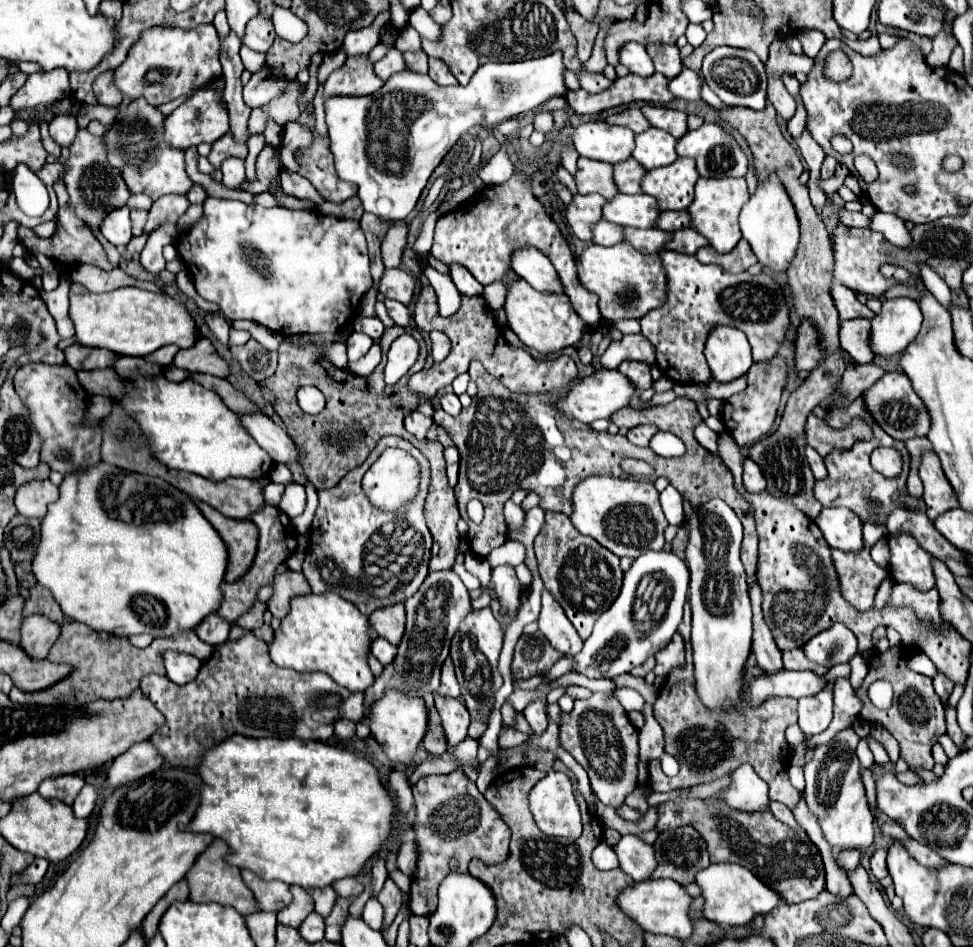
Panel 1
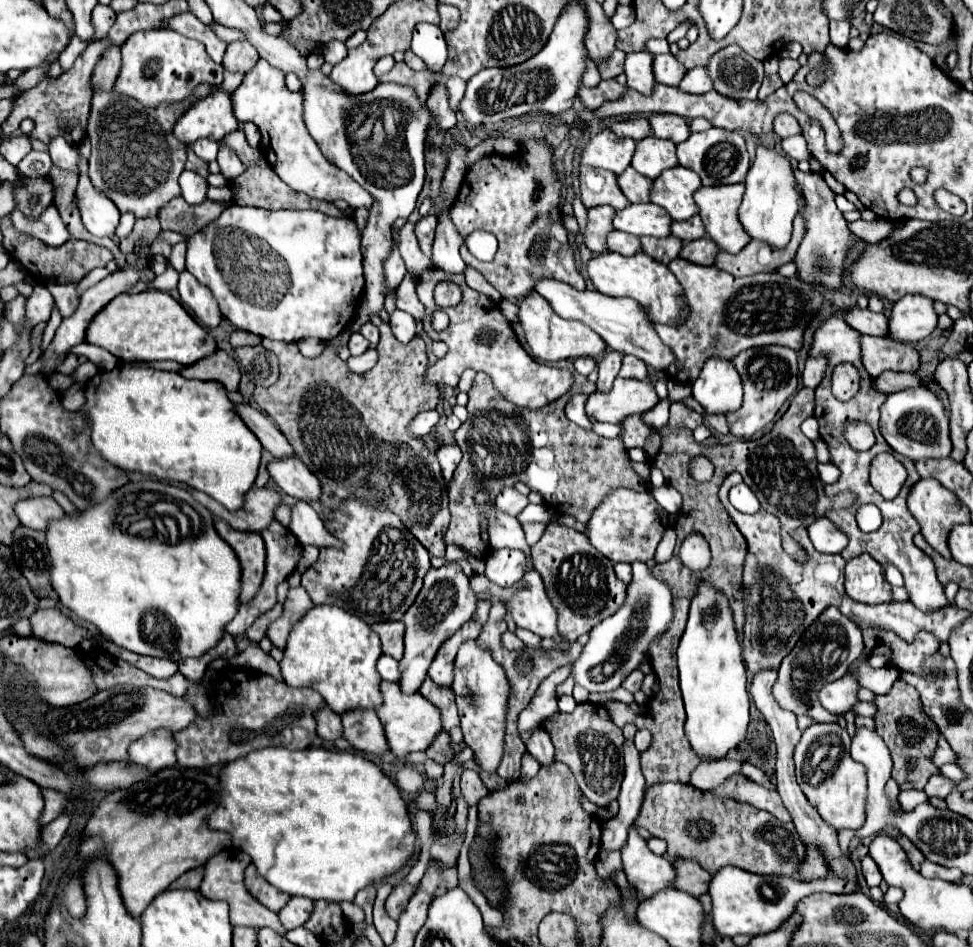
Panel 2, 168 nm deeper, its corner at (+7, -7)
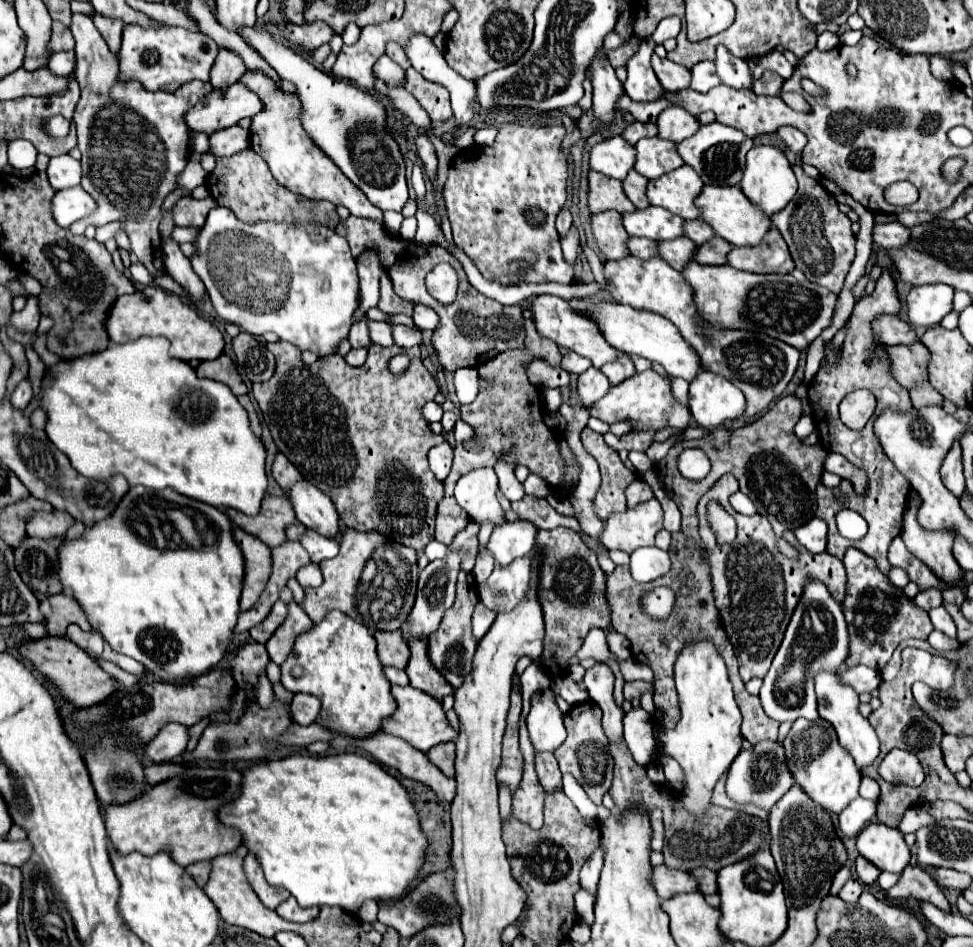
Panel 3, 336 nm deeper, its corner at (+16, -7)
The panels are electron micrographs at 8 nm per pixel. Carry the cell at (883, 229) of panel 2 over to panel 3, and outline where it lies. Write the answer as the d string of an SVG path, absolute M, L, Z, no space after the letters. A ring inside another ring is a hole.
M890 222L890 224L874 226L872 240L876 246L882 246L882 248L902 248L910 244L912 236L910 236L910 228L906 228L904 224Z

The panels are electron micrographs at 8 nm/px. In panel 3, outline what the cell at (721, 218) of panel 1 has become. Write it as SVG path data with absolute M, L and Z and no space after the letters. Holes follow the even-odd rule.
M704 186L702 194L696 198L696 206L700 208L702 218L714 228L714 232L728 240L732 246L756 246L772 226L768 216L744 196L740 186Z

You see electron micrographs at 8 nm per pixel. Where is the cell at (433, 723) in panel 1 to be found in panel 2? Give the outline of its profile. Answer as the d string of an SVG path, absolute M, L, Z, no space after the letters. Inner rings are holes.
M441 730L435 736L435 740L431 742L431 746L425 750L425 754L427 754L427 758L431 758L439 764L447 764L453 758L453 754L449 752L449 734L445 730Z

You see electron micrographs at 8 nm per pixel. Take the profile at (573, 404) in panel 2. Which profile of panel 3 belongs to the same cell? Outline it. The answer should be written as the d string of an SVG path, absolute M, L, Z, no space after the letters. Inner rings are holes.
M554 388L542 390L542 400L544 400L544 406L550 412L558 412L558 406L560 406L560 390L554 390Z

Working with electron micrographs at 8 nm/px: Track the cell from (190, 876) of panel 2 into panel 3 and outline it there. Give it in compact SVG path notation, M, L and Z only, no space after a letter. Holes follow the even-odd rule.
M196 862L196 864L188 866L186 870L188 870L190 876L194 876L196 884L198 884L200 888L204 888L204 884L208 882L208 876L210 876L210 870L212 870L212 864L210 864L210 862Z

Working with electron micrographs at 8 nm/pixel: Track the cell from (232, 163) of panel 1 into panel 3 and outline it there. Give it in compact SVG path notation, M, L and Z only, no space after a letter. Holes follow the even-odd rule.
M240 126L222 128L210 136L210 152L216 158L232 156L236 152L242 152L248 146L250 146L250 132Z

